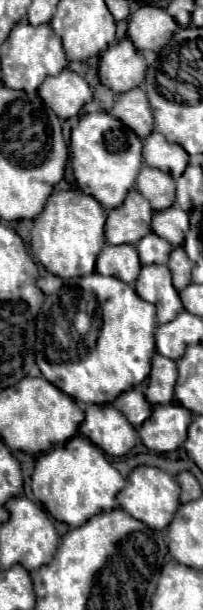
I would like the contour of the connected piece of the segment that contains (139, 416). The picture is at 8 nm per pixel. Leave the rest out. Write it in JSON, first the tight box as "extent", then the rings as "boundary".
{"extent":[113,389,151,427],"boundary":[[[137,389],[121,393],[113,401],[113,407],[117,407],[129,419],[129,423],[133,423],[133,427],[139,427],[151,415],[151,403]]]}

